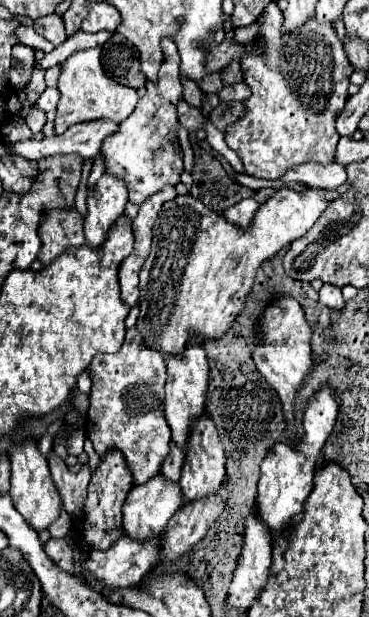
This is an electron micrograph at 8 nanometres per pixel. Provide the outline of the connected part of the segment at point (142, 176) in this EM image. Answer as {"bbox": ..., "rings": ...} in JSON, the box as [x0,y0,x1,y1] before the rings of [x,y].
{"bbox":[99,39,183,207],"rings":[[[163,39],[161,47],[165,53],[165,61],[159,71],[159,81],[147,83],[145,97],[141,97],[133,113],[119,123],[117,135],[105,139],[99,153],[105,161],[105,173],[117,175],[125,183],[129,191],[129,201],[137,207],[145,203],[149,195],[155,195],[163,187],[167,185],[175,187],[181,181],[183,173],[183,149],[177,137],[179,125],[177,103],[183,99],[183,85],[179,77],[179,55],[171,39]]]}

